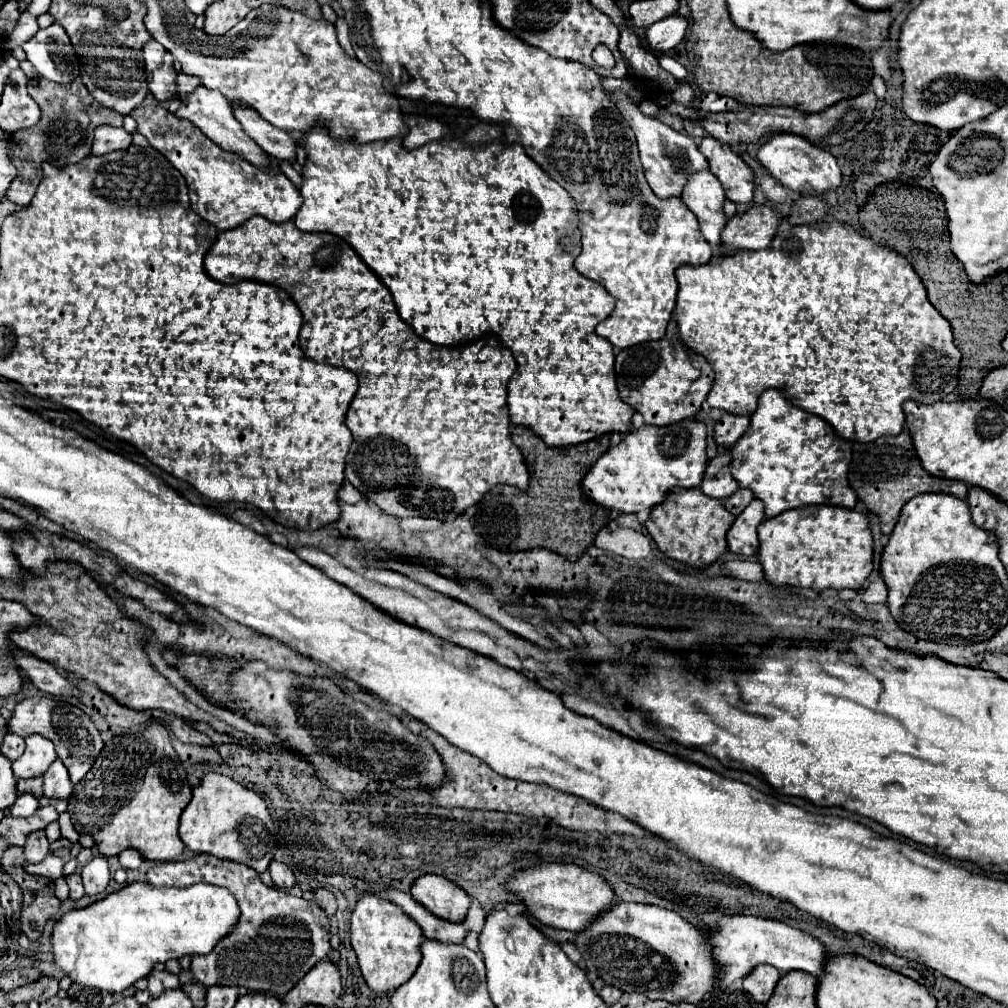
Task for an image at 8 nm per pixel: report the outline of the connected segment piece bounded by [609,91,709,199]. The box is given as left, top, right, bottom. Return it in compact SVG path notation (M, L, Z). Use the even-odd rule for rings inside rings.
M615 91L615 93L609 93L609 97L621 109L621 115L625 117L625 121L629 121L629 125L631 125L635 137L637 137L637 145L639 145L639 155L641 155L641 163L643 163L643 169L645 169L645 177L647 177L647 183L651 185L651 189L655 191L655 195L661 197L661 199L679 197L683 187L685 187L685 183L689 181L689 177L693 173L703 171L703 169L709 167L705 157L699 153L697 143L689 135L675 131L673 127L661 123L659 119L645 117L627 95Z

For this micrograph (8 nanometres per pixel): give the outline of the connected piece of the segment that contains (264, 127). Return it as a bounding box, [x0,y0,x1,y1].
[231,103,297,161]

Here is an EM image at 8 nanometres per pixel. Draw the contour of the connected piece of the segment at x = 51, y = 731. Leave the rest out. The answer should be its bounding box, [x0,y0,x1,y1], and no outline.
[7,697,103,783]

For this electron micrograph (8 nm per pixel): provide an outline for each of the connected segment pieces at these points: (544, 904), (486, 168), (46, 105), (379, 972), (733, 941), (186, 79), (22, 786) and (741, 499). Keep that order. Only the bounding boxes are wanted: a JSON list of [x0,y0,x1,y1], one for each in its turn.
[[509,863,619,931],[295,125,633,447],[7,77,123,207],[351,895,421,993],[711,915,829,989],[177,73,201,97],[17,777,43,797],[723,489,753,515]]

